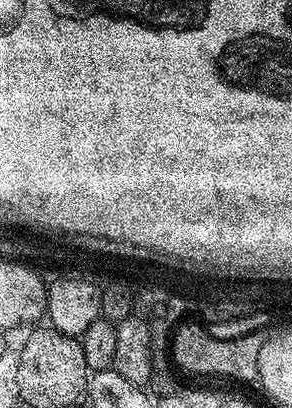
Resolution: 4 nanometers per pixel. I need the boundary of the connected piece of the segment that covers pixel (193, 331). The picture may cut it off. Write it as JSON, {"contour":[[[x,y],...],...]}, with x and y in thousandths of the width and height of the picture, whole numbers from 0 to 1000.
{"contour":[[[627,794],[596,806],[582,826],[579,873],[616,914],[688,922],[781,922],[791,931],[863,931],[887,919],[880,877],[894,877],[894,848],[918,831],[911,811],[846,816],[774,833],[757,819],[705,814],[682,794]]]}

